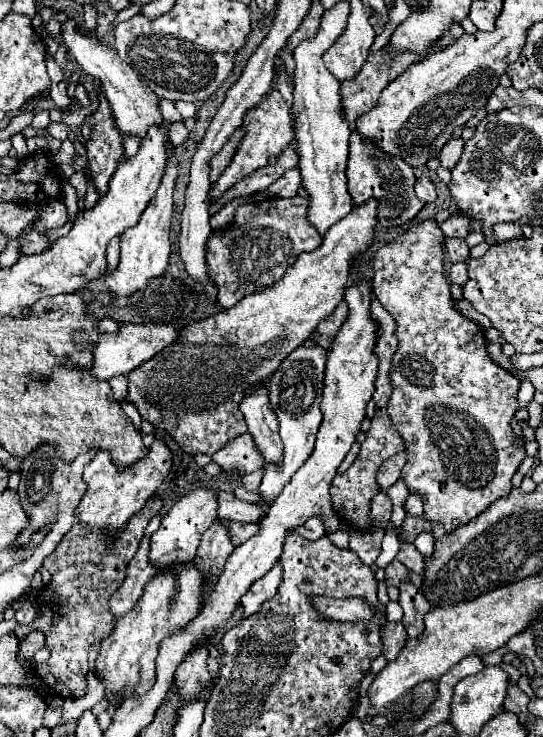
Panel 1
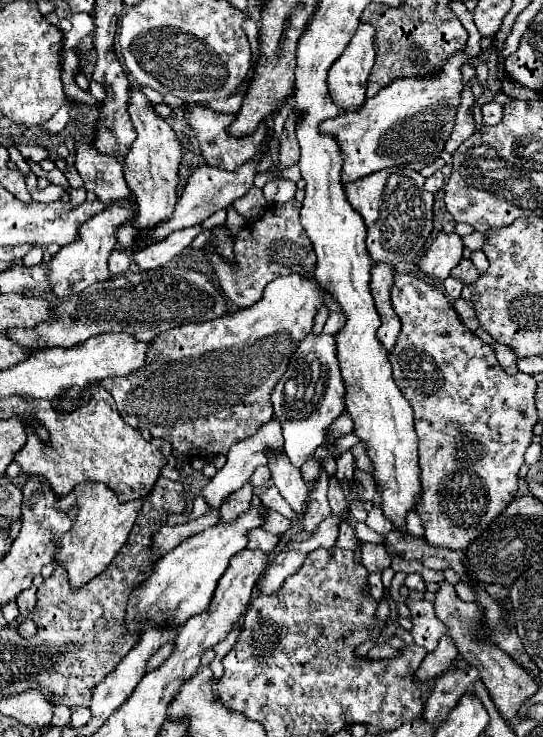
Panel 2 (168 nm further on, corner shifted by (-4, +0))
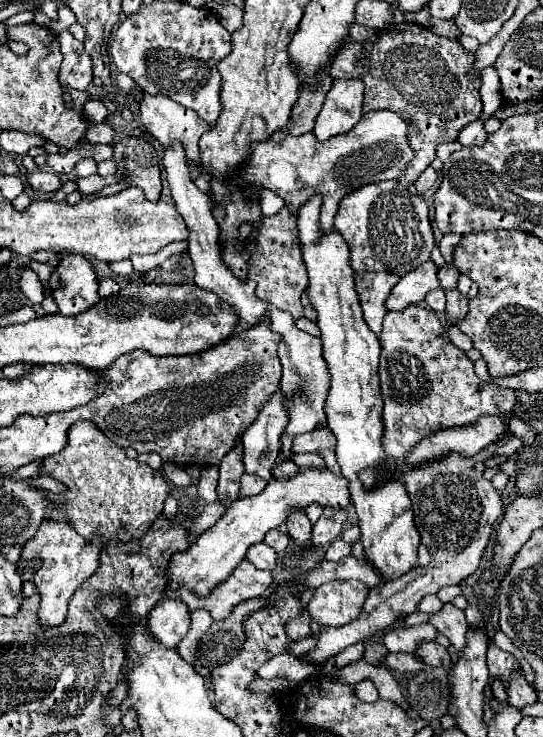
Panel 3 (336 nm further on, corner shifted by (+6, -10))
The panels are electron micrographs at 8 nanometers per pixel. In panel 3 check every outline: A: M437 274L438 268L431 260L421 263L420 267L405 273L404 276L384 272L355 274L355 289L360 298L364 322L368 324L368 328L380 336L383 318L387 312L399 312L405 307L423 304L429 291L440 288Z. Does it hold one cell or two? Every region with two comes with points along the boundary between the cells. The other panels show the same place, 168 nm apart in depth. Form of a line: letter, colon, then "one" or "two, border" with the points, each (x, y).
A: two, border (401, 276), (386, 297), (384, 307), (387, 311)

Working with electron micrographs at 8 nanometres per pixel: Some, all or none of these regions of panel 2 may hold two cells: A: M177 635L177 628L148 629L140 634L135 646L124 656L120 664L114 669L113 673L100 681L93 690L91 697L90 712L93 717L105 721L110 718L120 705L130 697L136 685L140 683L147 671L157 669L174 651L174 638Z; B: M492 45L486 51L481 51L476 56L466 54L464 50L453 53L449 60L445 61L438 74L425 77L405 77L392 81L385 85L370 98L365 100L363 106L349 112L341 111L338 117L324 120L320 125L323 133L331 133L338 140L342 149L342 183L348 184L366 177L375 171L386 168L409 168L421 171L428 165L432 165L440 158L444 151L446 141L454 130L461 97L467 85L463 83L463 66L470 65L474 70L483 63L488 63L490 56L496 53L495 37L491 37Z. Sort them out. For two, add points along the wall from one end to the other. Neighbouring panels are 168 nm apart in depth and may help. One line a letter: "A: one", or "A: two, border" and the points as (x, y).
A: two, border (172, 643), (166, 642), (154, 652), (145, 662), (146, 671)
B: one

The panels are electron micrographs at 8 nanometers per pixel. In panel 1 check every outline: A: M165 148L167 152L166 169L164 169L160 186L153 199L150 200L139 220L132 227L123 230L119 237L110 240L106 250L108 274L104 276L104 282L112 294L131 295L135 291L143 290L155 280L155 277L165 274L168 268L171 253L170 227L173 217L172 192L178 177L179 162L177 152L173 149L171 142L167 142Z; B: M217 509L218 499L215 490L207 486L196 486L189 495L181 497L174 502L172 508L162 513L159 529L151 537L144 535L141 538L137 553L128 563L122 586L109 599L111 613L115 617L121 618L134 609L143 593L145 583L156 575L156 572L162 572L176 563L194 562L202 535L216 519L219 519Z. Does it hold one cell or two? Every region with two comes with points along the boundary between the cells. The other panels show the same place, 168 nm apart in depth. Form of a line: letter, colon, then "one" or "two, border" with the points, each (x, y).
A: two, border (119, 237), (119, 261), (117, 266), (108, 273)
B: two, border (151, 537), (148, 557), (157, 571)

